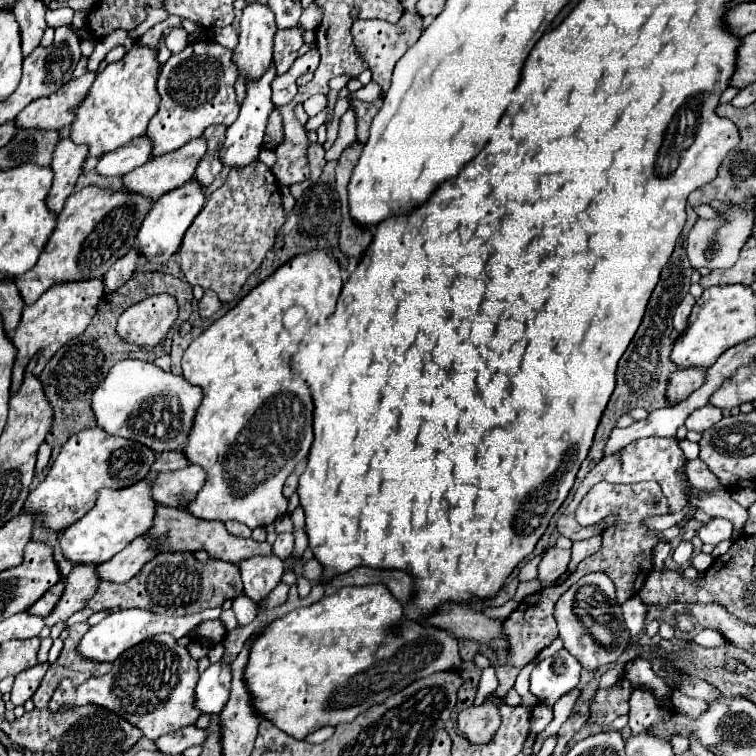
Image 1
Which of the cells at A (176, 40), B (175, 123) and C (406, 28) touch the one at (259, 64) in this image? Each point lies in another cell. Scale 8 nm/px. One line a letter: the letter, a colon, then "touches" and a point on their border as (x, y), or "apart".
A: apart
B: touches (235, 63)
C: apart

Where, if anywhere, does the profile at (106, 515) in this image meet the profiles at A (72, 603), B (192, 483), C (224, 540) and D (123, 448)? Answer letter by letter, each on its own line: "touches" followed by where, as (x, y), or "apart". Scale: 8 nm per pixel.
A: touches (86, 563)
B: touches (152, 489)
C: touches (153, 518)
D: touches (98, 493)

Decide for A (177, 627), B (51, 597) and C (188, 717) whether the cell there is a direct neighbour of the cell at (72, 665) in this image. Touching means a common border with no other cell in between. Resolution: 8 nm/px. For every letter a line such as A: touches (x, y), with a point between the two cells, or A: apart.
A: touches (86, 657)
B: apart
C: touches (77, 685)

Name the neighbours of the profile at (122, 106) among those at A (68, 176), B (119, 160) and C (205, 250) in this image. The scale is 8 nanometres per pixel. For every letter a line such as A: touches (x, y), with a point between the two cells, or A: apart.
A: touches (81, 143)
B: touches (123, 144)
C: apart

